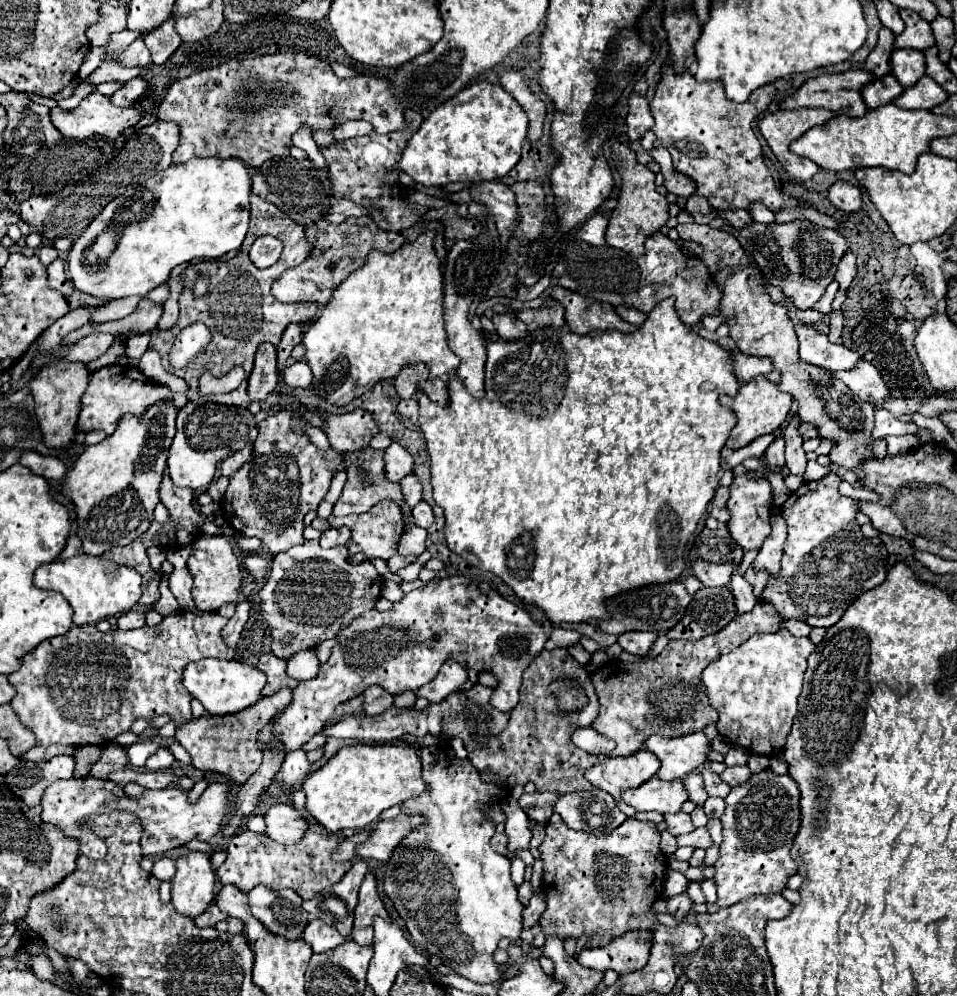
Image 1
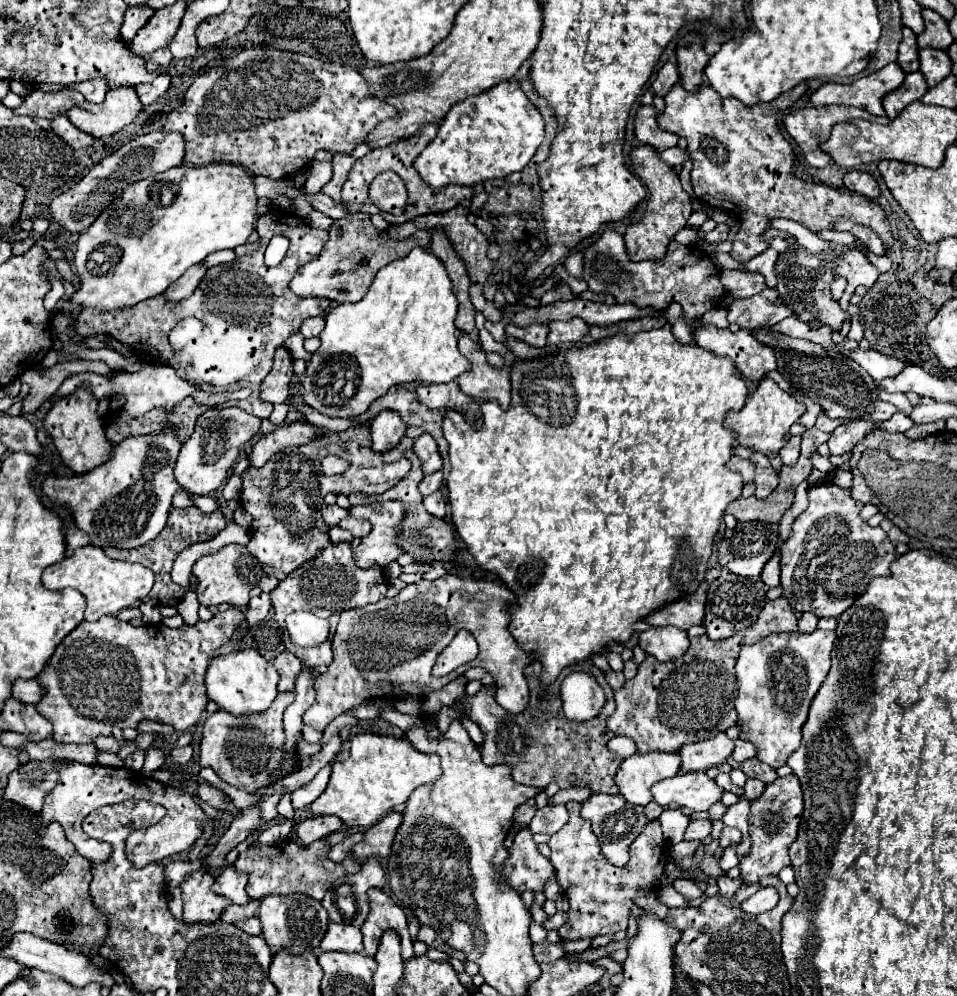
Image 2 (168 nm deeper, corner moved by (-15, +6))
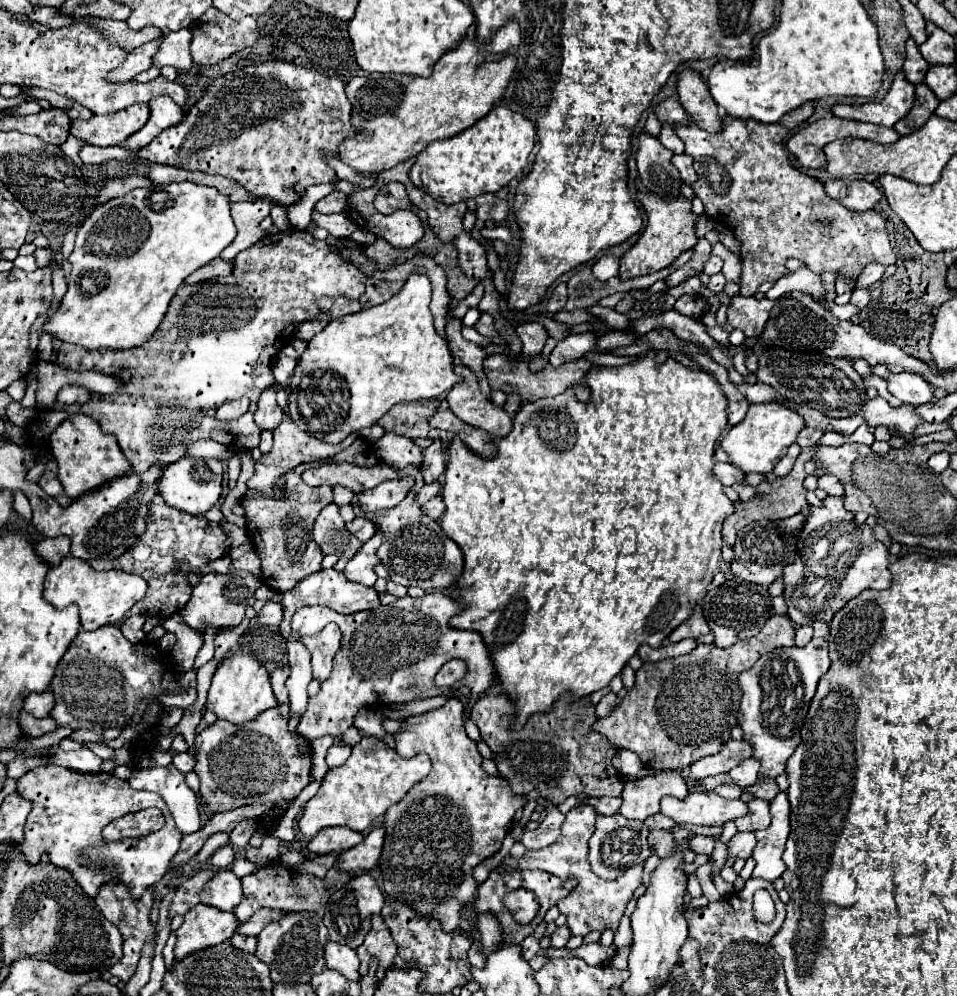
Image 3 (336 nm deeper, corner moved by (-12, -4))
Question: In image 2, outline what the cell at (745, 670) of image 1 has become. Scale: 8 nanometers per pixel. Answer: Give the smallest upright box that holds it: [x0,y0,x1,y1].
[736,630,834,770]

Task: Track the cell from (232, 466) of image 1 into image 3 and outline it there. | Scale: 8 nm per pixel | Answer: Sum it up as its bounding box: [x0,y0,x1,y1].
[247,420,357,494]

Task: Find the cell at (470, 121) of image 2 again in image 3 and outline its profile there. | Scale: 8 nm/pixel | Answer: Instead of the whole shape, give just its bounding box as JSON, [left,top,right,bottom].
[409,104,533,204]

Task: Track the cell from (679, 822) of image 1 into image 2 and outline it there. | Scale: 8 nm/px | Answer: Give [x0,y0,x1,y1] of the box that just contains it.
[684,820,712,840]

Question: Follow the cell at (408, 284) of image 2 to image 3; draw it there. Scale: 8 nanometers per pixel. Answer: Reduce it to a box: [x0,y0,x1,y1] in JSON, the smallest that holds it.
[287,274,459,444]

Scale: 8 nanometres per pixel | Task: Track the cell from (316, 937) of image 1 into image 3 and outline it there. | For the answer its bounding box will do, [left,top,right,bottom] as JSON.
[325,940,361,980]

